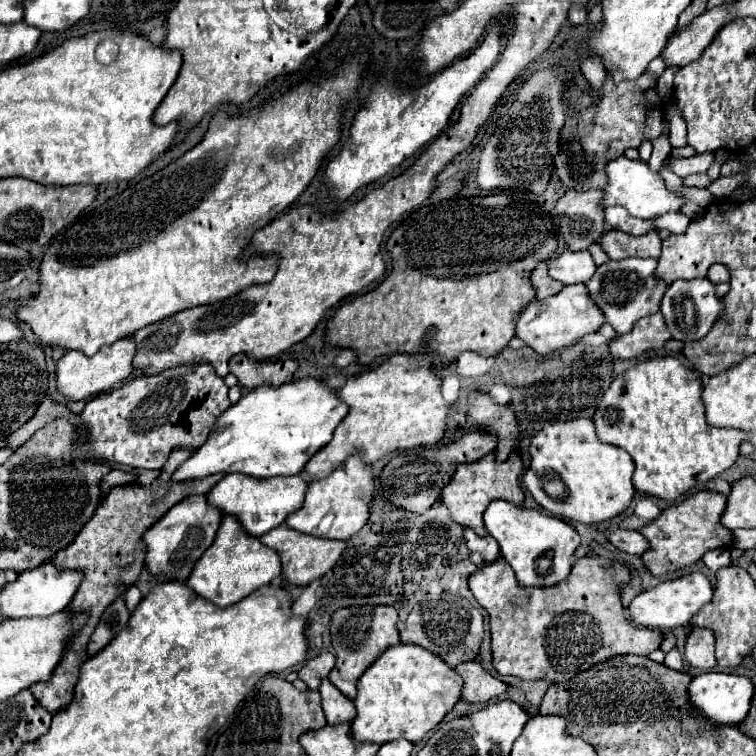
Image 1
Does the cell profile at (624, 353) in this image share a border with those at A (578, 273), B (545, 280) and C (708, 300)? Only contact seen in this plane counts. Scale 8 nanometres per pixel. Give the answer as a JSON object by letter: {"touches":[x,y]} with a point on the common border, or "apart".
{"A":"apart","B":"apart","C":{"touches":[666,324]}}

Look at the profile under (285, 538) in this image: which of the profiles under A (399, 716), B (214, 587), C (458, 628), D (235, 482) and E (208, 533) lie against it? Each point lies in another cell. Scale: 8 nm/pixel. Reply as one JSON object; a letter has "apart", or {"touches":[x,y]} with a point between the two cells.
{"A":"apart","B":{"touches":[276,551]},"C":"apart","D":{"touches":[272,528]},"E":"apart"}

